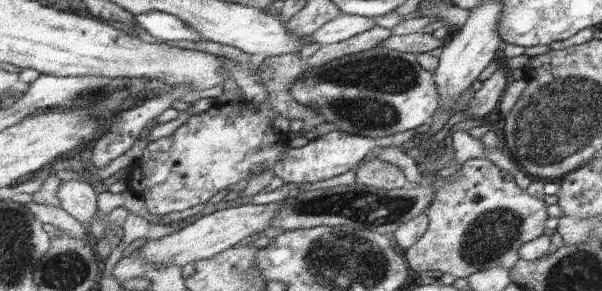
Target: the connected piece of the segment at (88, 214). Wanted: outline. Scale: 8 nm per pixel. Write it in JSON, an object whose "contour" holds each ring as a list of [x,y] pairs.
{"contour":[[[76,179],[63,181],[57,187],[57,198],[62,204],[60,208],[88,227],[94,214],[100,212],[96,196],[96,191],[88,182]]]}

